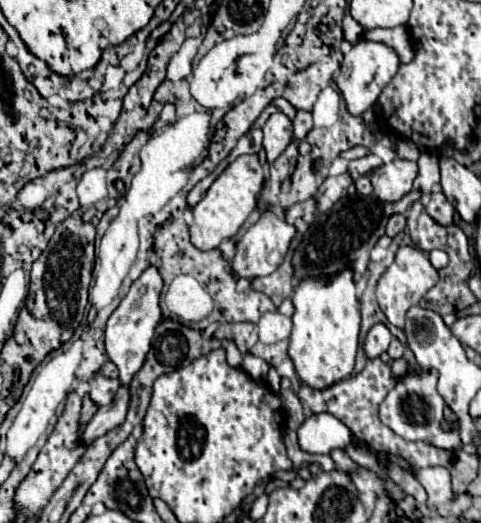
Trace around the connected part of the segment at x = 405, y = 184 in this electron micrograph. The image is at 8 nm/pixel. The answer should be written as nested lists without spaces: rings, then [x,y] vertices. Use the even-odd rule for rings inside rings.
[[[395,158],[389,164],[371,172],[371,182],[375,194],[383,202],[397,202],[413,190],[413,180],[417,178],[417,162]]]

